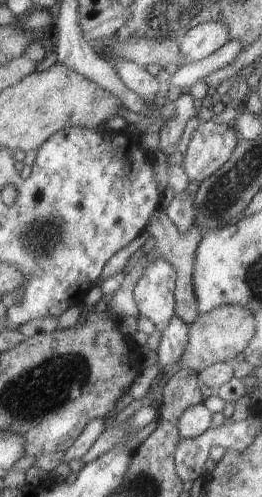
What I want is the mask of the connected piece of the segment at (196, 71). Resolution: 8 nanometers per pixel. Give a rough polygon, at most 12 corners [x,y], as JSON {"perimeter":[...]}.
{"perimeter":[[228,40],[214,53],[184,63],[169,75],[169,86],[189,87],[226,67],[241,49]]}

